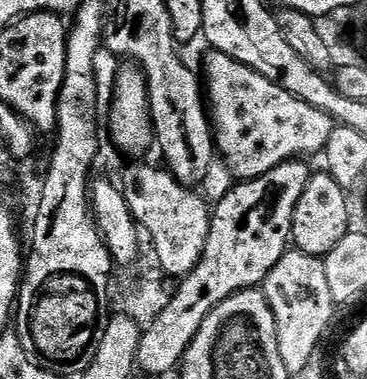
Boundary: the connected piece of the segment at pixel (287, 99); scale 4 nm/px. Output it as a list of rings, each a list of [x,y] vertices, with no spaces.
[[[214,49],[208,52],[203,71],[201,70],[205,80],[205,102],[209,108],[218,154],[236,180],[257,179],[283,162],[302,160],[309,157],[307,155],[318,156],[325,151],[330,134],[337,126],[335,120],[321,113],[321,109],[313,109],[313,105],[293,97],[293,93],[269,81],[269,77],[261,77],[261,73],[249,69],[249,65]]]

